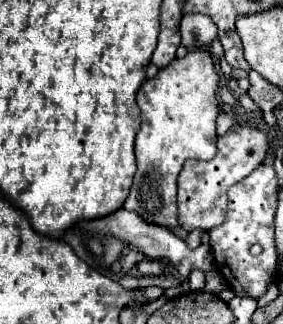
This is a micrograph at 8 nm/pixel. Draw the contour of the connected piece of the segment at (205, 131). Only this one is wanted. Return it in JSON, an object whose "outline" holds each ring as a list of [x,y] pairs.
{"outline":[[[205,50],[187,52],[183,58],[175,58],[173,64],[161,68],[155,78],[147,78],[139,92],[137,104],[141,108],[141,128],[135,138],[135,156],[137,156],[137,174],[131,186],[131,194],[125,200],[123,208],[137,212],[151,224],[165,228],[177,228],[177,176],[183,168],[183,162],[189,158],[209,160],[215,156],[215,118],[219,116],[219,74],[215,70],[215,60]]]}

